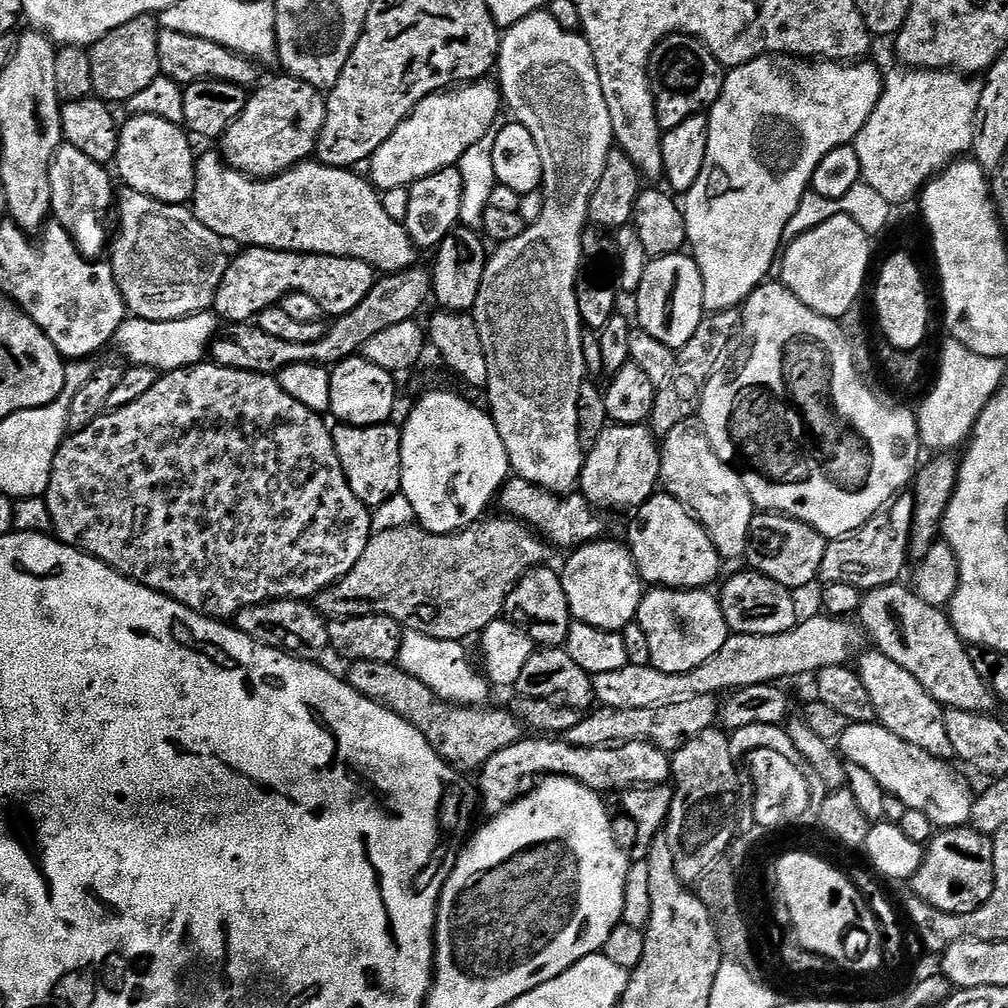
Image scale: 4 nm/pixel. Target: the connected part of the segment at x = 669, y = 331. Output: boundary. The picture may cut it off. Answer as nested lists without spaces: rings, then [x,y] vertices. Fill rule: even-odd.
[[[688,254],[649,259],[640,289],[634,294],[636,316],[640,319],[639,327],[643,332],[650,334],[650,338],[658,338],[658,342],[673,350],[686,346],[706,315],[703,274]]]

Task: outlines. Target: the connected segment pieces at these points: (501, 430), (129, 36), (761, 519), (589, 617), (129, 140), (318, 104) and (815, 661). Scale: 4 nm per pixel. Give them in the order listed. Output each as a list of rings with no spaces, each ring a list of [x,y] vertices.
[[[546,10],[534,12],[526,18],[522,18],[516,25],[503,33],[498,57],[499,72],[498,87],[507,111],[509,108],[516,115],[513,116],[515,123],[526,126],[526,130],[530,130],[530,138],[534,138],[534,146],[538,146],[538,154],[542,158],[542,170],[544,171],[544,183],[542,185],[544,205],[542,206],[542,218],[538,218],[538,222],[527,225],[524,232],[518,234],[518,238],[499,245],[495,249],[497,252],[493,251],[489,255],[488,264],[482,274],[476,305],[470,309],[470,315],[476,322],[478,334],[482,334],[482,350],[486,354],[486,370],[488,371],[486,395],[488,395],[489,404],[487,407],[490,409],[492,420],[498,426],[498,434],[506,446],[511,471],[526,482],[537,484],[538,487],[546,489],[547,492],[568,494],[577,487],[586,455],[586,449],[578,442],[578,390],[586,383],[586,371],[582,356],[582,336],[585,329],[582,327],[578,298],[576,297],[576,281],[581,275],[580,264],[582,265],[584,260],[580,239],[588,224],[590,194],[598,186],[598,178],[602,178],[606,158],[612,153],[614,147],[612,127],[610,126],[610,110],[606,110],[606,98],[602,98],[602,82],[598,82],[598,66],[594,62],[594,54],[590,50],[586,38],[579,31],[571,32],[558,26],[556,19]]]
[[[155,15],[139,16],[118,30],[110,30],[98,42],[88,48],[90,74],[94,78],[92,87],[95,99],[109,105],[127,105],[128,100],[145,90],[162,75],[159,66],[158,38],[161,27]]]
[[[779,514],[753,515],[748,531],[748,545],[744,551],[747,567],[769,576],[782,586],[799,590],[820,575],[822,558],[826,554],[829,541],[818,530],[814,530],[806,522],[796,520],[792,516]]]
[[[601,538],[575,549],[562,567],[560,581],[566,590],[573,617],[579,623],[607,632],[620,632],[635,621],[636,612],[640,609],[640,598],[646,588],[632,561],[632,553],[623,543],[615,544],[608,539]]]
[[[129,115],[126,120],[128,121],[125,124],[123,121],[119,125],[120,141],[114,161],[114,169],[116,168],[117,174],[124,179],[123,187],[138,194],[146,194],[163,204],[187,205],[194,194],[198,159],[197,153],[192,153],[193,141],[189,133],[181,125],[156,116]]]
[[[279,75],[265,88],[257,87],[249,95],[248,105],[240,117],[218,141],[218,152],[224,163],[254,180],[281,176],[289,168],[305,163],[316,151],[322,122],[326,118],[326,96],[323,91],[290,75]]]
[[[827,614],[801,619],[795,628],[786,634],[769,636],[729,635],[728,641],[702,666],[686,674],[666,674],[651,666],[627,664],[622,670],[610,670],[610,674],[598,674],[592,681],[597,701],[605,708],[642,710],[670,706],[674,702],[686,702],[699,696],[719,697],[723,688],[735,690],[746,686],[784,682],[787,676],[815,674],[823,668],[847,665],[852,656],[852,647],[859,642],[861,633],[851,628],[849,621]]]

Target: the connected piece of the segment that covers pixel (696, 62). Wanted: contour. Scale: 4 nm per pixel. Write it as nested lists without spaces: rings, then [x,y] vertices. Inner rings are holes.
[[[679,34],[658,42],[648,63],[648,89],[656,103],[656,117],[661,129],[667,130],[686,122],[686,118],[707,113],[720,96],[726,69],[717,53],[703,40]]]

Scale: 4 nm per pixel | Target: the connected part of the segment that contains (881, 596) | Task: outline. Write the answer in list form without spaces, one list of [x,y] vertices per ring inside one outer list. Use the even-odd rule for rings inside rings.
[[[903,583],[887,584],[881,588],[865,591],[860,598],[860,610],[858,613],[859,627],[873,640],[875,651],[886,654],[890,662],[898,662],[902,670],[914,674],[918,682],[945,709],[966,710],[967,712],[983,712],[985,714],[997,707],[998,701],[988,689],[987,682],[980,677],[978,670],[974,670],[972,652],[966,647],[960,635],[954,630],[952,621],[949,620],[947,611],[930,606],[918,598],[916,592],[908,586],[903,588]]]

